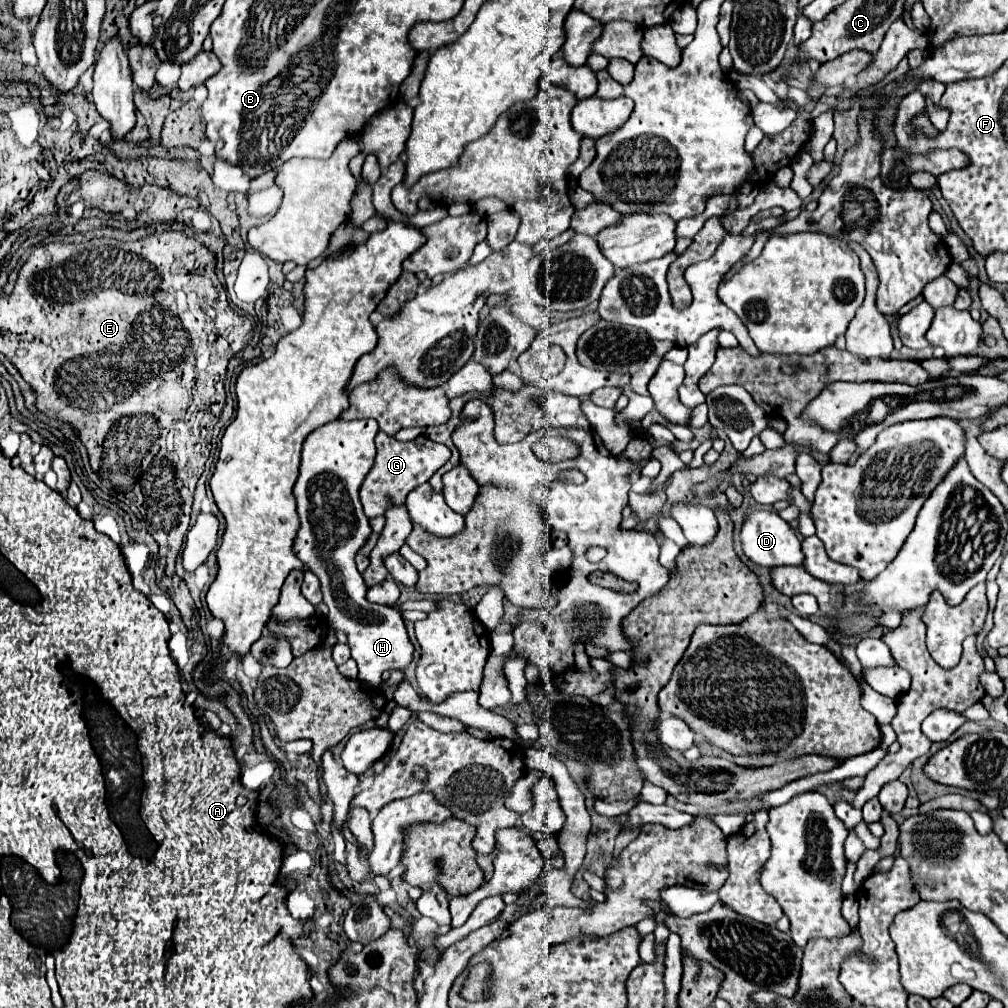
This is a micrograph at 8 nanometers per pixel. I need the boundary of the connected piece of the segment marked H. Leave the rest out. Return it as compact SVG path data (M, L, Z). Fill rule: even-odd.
M356 419L356 421L330 421L318 429L314 429L302 447L302 463L300 463L300 477L296 481L294 493L298 501L298 513L300 513L300 537L296 537L296 555L304 565L316 573L316 577L322 583L324 603L328 605L328 621L334 629L342 629L348 633L348 645L352 649L352 659L358 663L358 679L366 681L370 685L376 685L376 679L384 671L392 669L404 669L412 661L414 647L408 639L404 619L398 609L376 605L366 601L366 585L362 575L356 569L354 557L358 549L366 543L368 535L372 533L368 517L362 511L362 503L358 497L358 489L368 475L368 469L372 467L374 457L374 437L378 433L378 425L372 419Z

